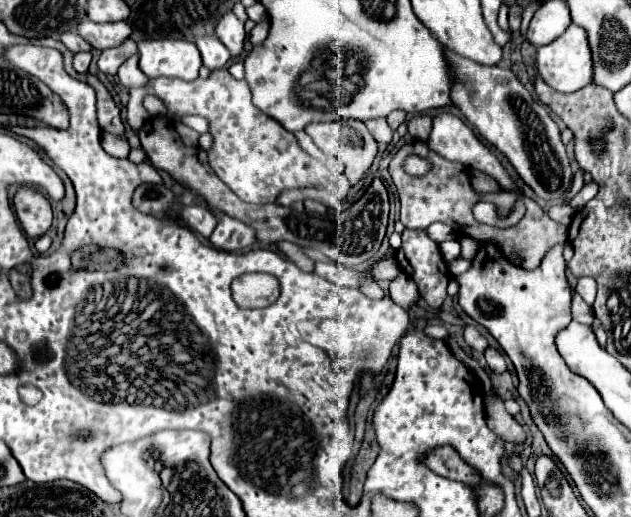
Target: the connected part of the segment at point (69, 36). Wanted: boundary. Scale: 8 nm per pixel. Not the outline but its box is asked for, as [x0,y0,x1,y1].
[60,32,92,52]

